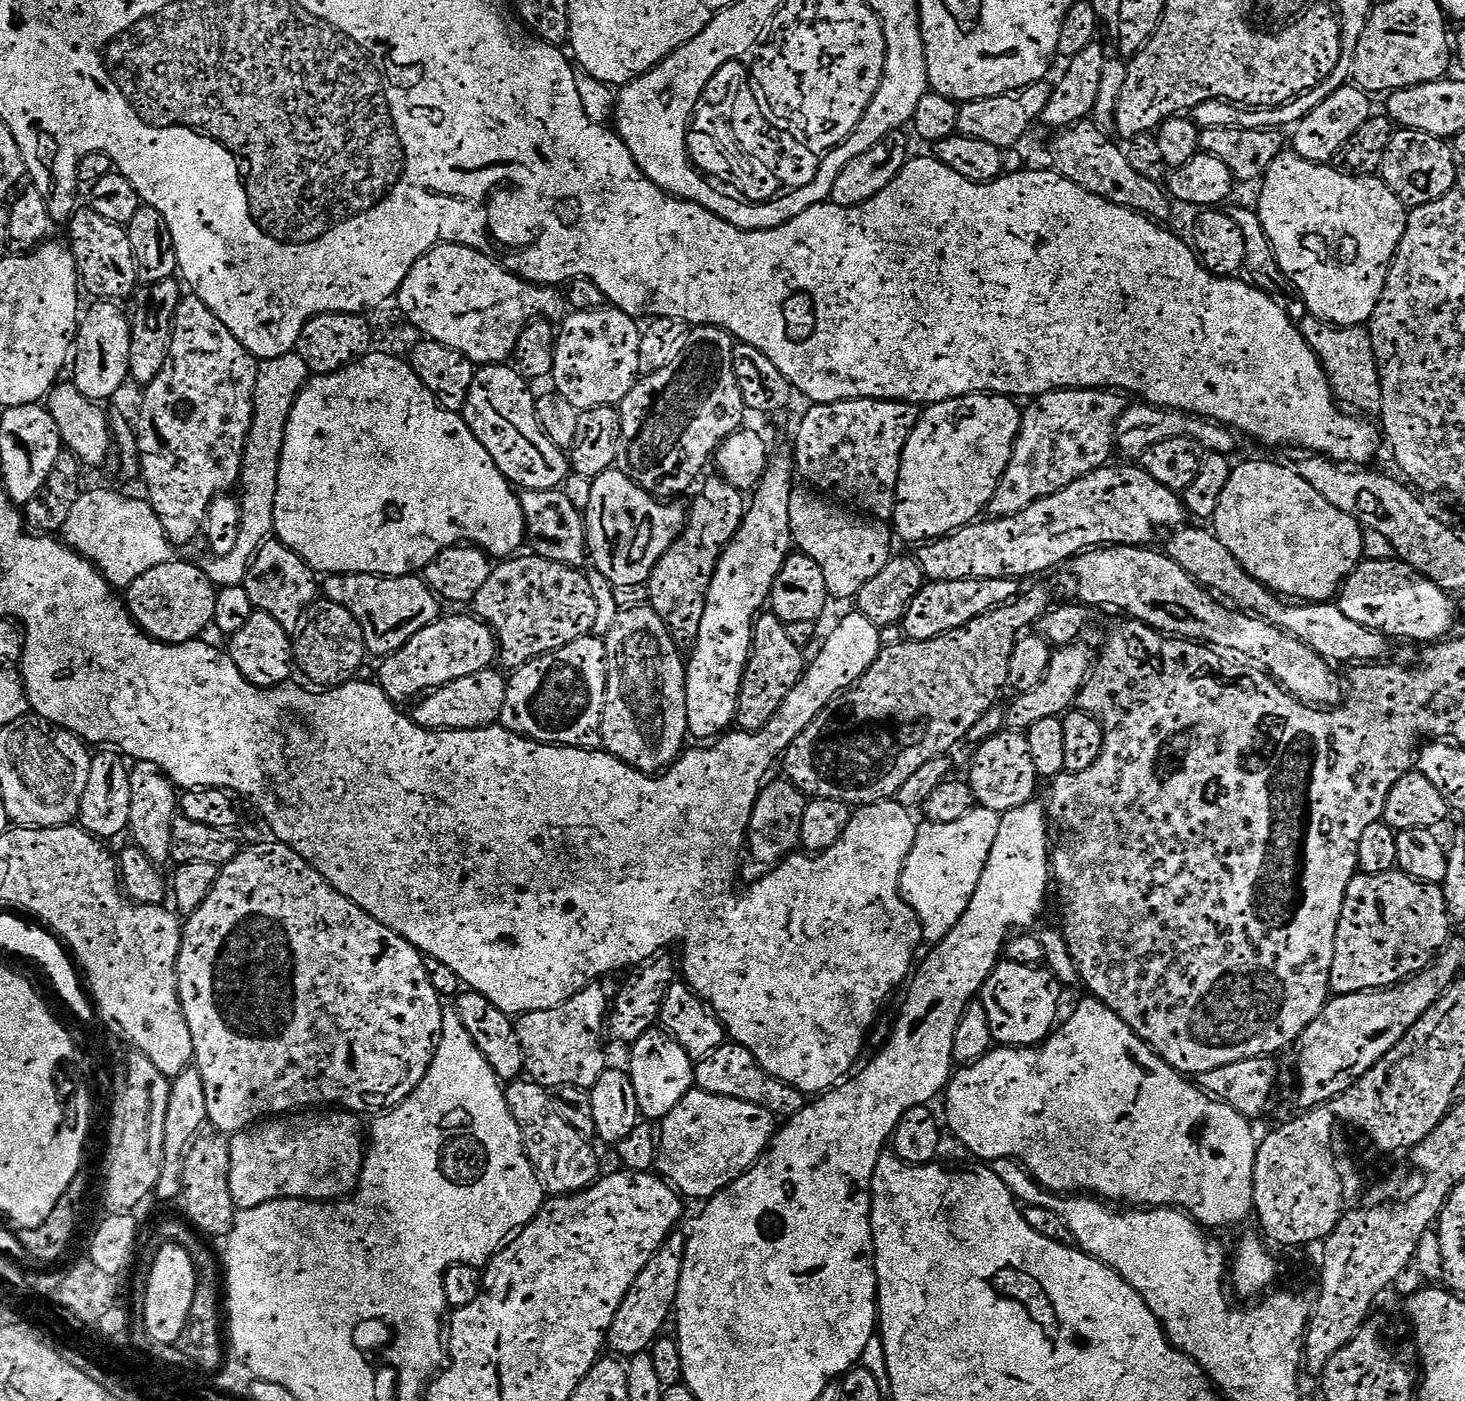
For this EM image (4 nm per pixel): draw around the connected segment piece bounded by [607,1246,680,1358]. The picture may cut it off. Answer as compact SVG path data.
M668 1246L661 1247L649 1259L644 1268L633 1279L633 1284L628 1286L627 1292L619 1299L617 1310L620 1311L620 1320L616 1320L616 1332L612 1332L612 1341L607 1343L611 1348L616 1344L613 1353L617 1357L631 1358L640 1352L648 1352L660 1335L660 1327L664 1319L669 1319L670 1305L674 1300L674 1285L676 1277L680 1275L680 1256L672 1253Z

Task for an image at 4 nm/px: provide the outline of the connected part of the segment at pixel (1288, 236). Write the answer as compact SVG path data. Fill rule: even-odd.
M1285 150L1262 177L1260 188L1260 208L1258 215L1262 224L1262 230L1274 252L1274 258L1280 267L1281 277L1288 280L1296 287L1296 292L1300 295L1300 300L1305 304L1307 315L1322 321L1323 324L1331 324L1333 328L1358 328L1367 325L1372 319L1374 310L1382 298L1382 290L1386 286L1388 270L1392 267L1392 260L1396 256L1398 246L1402 242L1402 234L1406 230L1409 209L1404 207L1404 203L1386 187L1384 181L1379 178L1361 178L1358 176L1343 176L1335 168L1322 164L1312 164L1309 160L1303 160L1291 150Z

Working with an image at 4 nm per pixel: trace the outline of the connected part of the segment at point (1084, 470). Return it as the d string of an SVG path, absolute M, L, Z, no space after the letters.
M1066 388L1062 392L1047 392L1035 397L1027 409L1023 409L1020 418L1020 430L1012 444L1012 453L1008 458L1002 478L996 487L996 493L989 501L986 512L989 517L1013 516L1026 506L1070 486L1078 478L1090 474L1096 468L1109 463L1108 451L1114 448L1114 425L1122 411L1121 397L1112 390L1081 390Z

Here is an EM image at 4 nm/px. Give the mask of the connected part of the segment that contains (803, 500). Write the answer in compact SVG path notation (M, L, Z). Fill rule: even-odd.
M793 491L788 507L793 545L816 563L822 587L829 597L854 598L858 590L862 590L862 586L866 586L866 582L888 564L888 540L874 525L864 521L867 519L811 491L803 491Z

